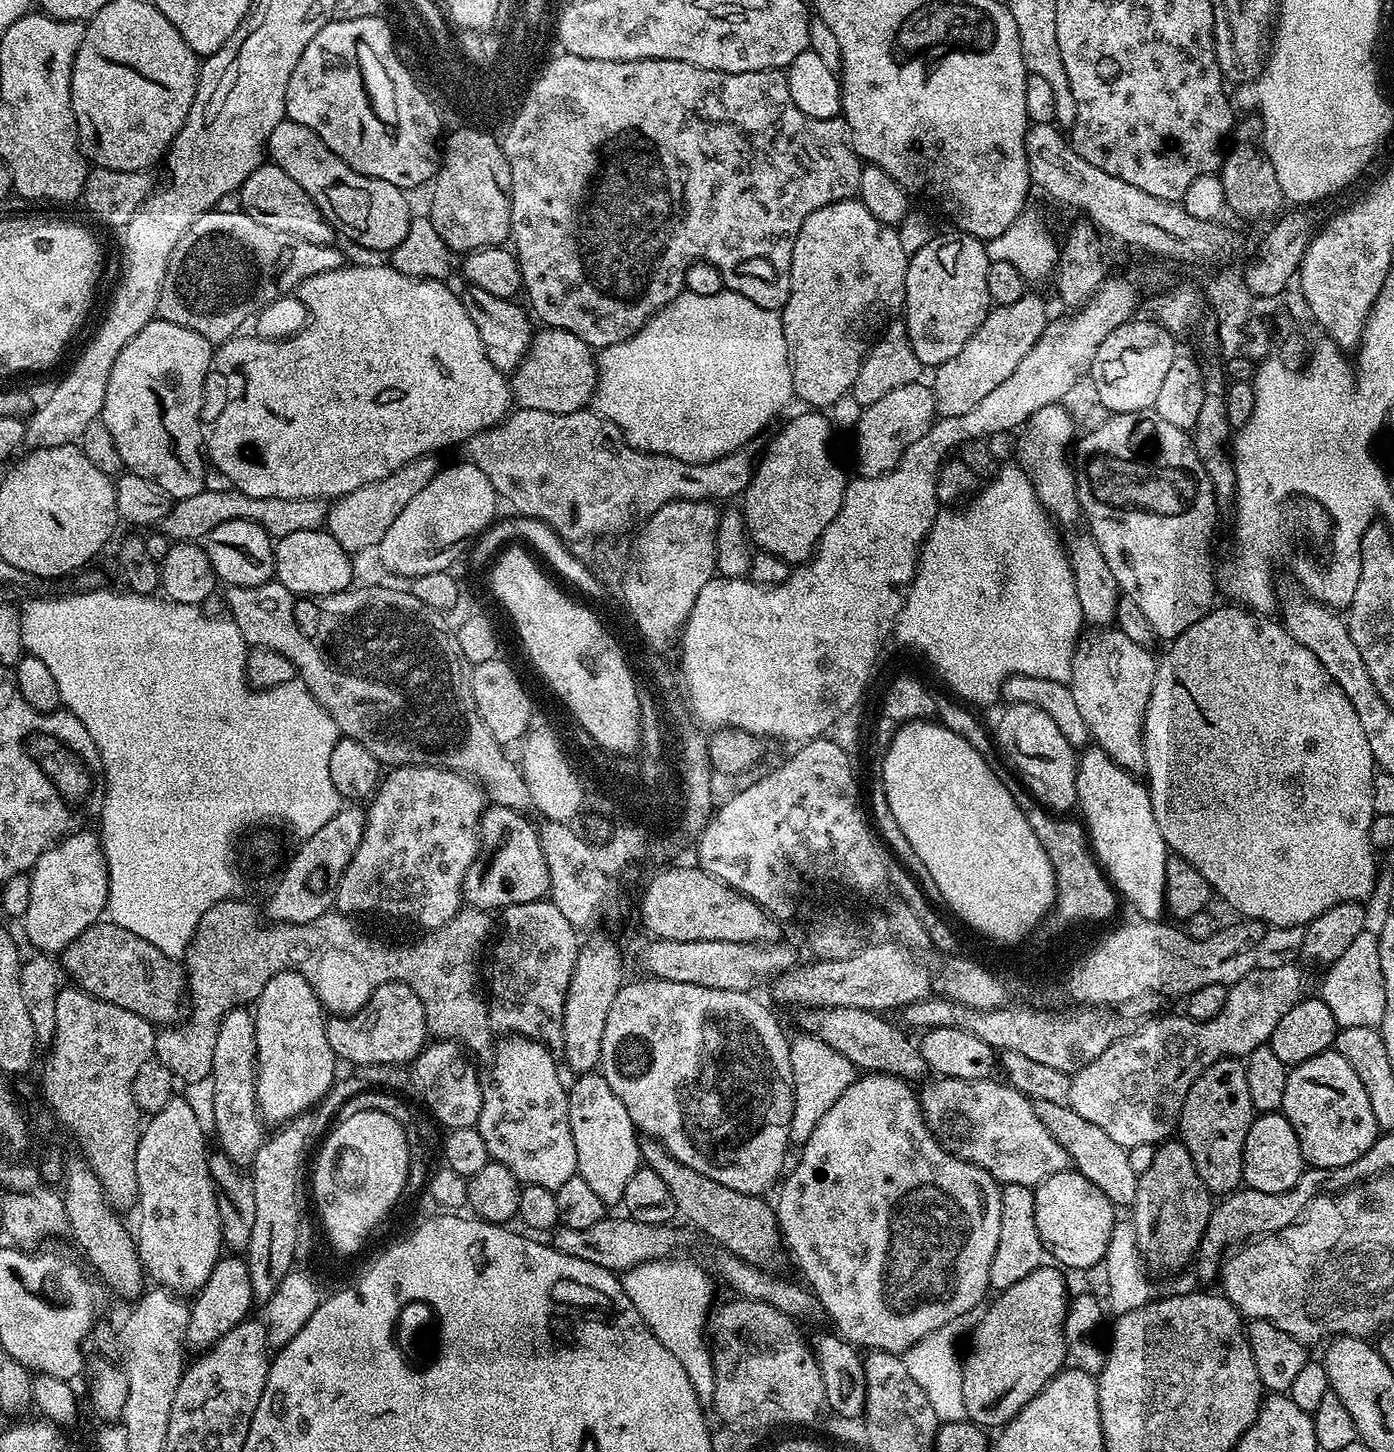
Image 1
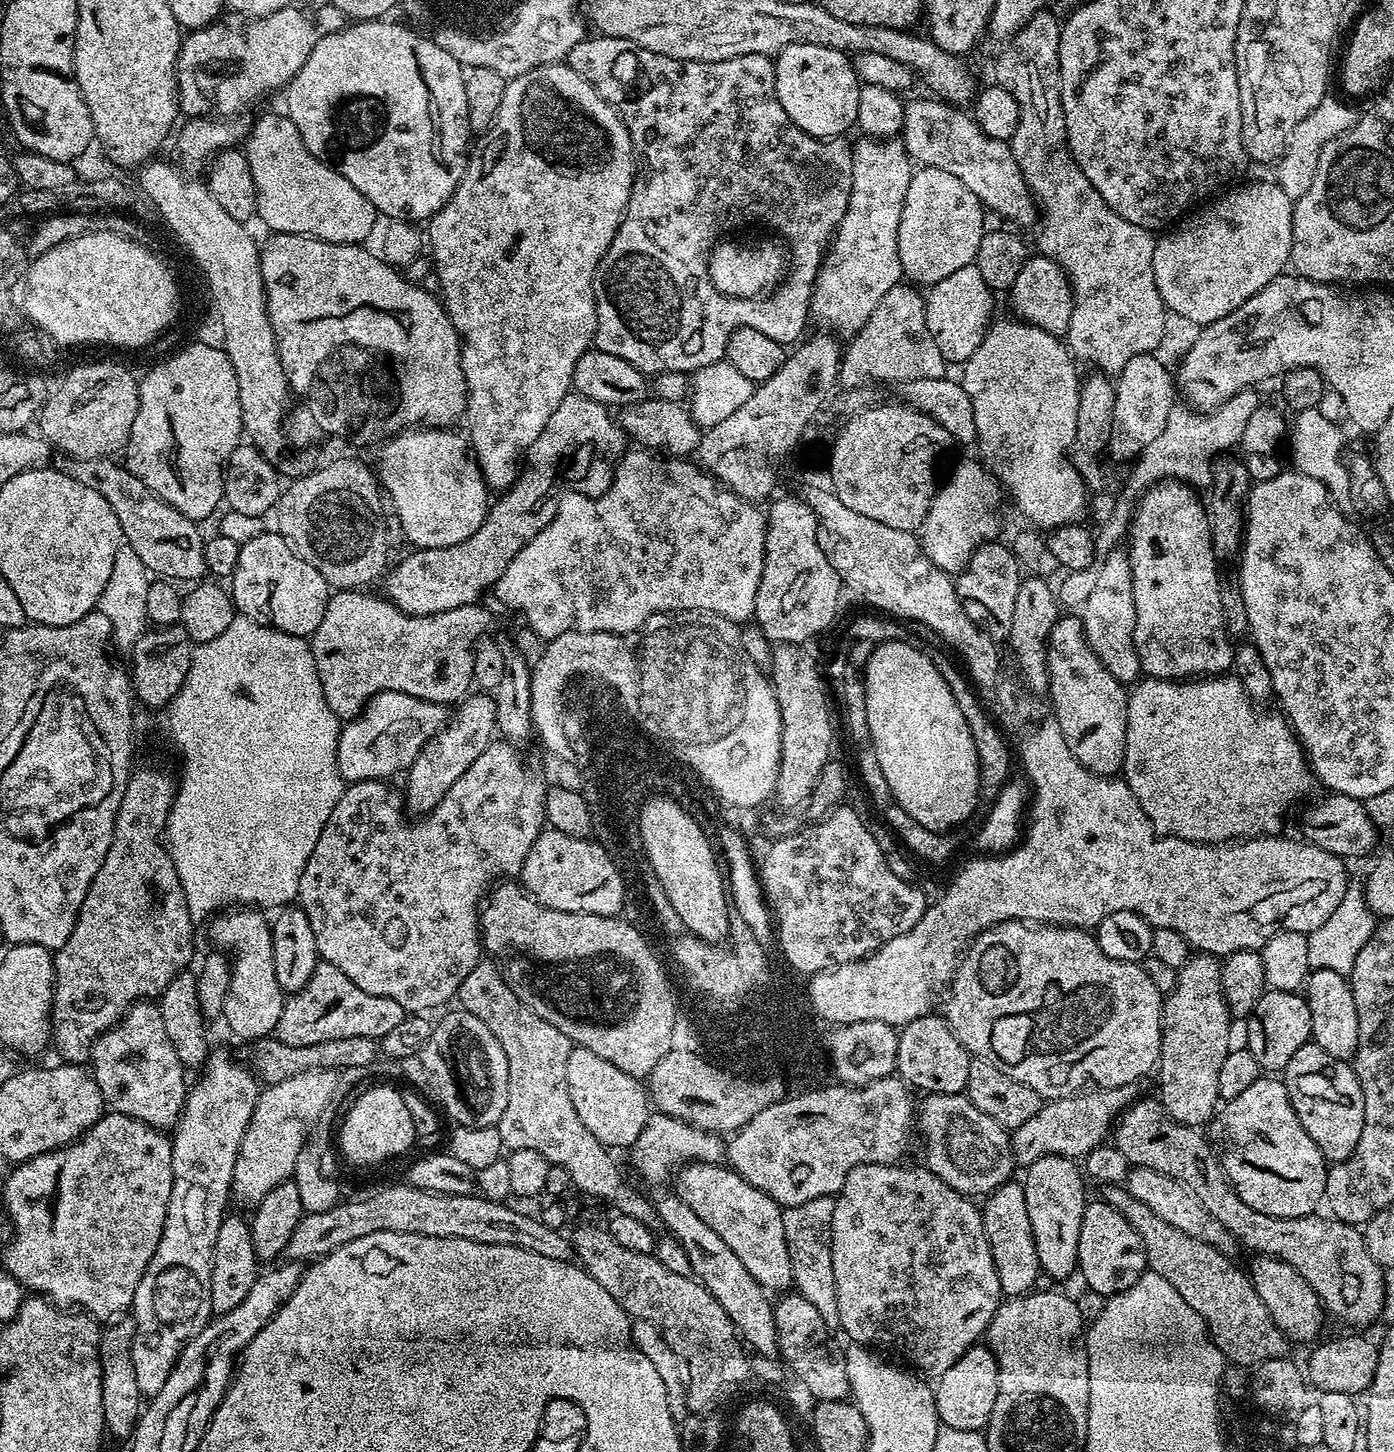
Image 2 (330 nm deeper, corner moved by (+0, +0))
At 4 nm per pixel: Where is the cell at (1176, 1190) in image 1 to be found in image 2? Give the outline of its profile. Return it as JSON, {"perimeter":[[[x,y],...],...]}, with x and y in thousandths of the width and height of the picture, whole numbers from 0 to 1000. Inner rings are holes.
{"perimeter":[[[866,657],[856,658],[844,671],[844,681],[834,687],[835,707],[832,718],[832,755],[831,760],[839,771],[864,775],[874,763],[874,739],[882,724],[881,707],[885,705],[875,678],[876,662]]]}

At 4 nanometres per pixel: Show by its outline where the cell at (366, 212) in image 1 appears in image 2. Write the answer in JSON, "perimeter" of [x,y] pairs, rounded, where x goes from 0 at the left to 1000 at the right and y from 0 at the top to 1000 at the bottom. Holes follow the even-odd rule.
{"perimeter":[[[203,76],[192,77],[184,83],[181,92],[178,94],[176,107],[179,112],[179,120],[182,120],[184,129],[184,149],[196,160],[210,160],[217,163],[225,163],[237,168],[262,167],[266,161],[267,156],[271,152],[270,143],[244,119],[243,115],[235,110],[230,110],[222,103],[220,103],[220,98],[217,98],[217,92],[214,92],[214,87]]]}

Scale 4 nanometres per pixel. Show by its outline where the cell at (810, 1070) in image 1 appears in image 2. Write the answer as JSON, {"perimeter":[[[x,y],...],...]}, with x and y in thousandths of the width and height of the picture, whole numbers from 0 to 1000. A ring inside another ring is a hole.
{"perimeter":[[[590,824],[577,829],[562,832],[561,839],[561,847],[564,850],[570,888],[587,902],[587,905],[595,916],[599,915],[603,911],[597,869],[597,840],[599,830],[598,824]]]}

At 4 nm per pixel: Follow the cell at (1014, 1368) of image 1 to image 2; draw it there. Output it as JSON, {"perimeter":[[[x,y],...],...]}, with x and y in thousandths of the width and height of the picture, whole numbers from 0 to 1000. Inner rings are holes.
{"perimeter":[[[698,927],[694,928],[671,951],[670,958],[672,967],[672,977],[678,983],[684,985],[693,985],[694,986],[702,986],[709,983],[709,977],[713,971],[713,966],[716,963],[716,941],[714,935],[712,933],[711,928],[708,927]]]}

